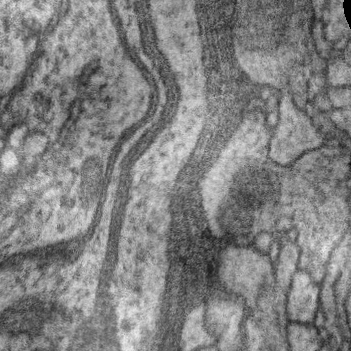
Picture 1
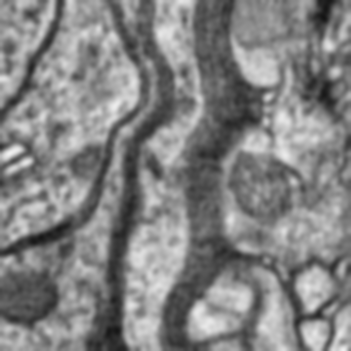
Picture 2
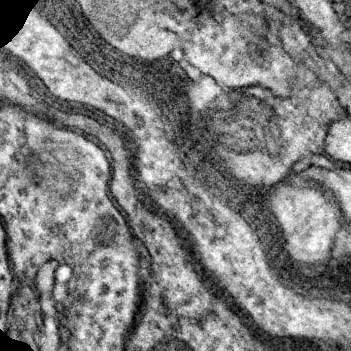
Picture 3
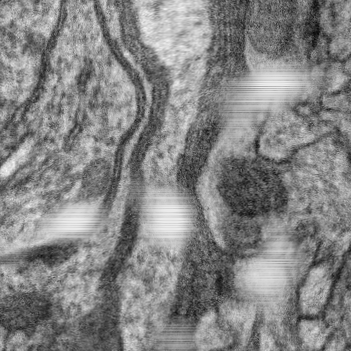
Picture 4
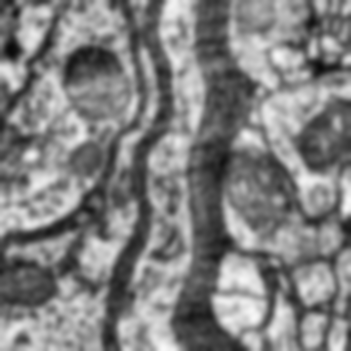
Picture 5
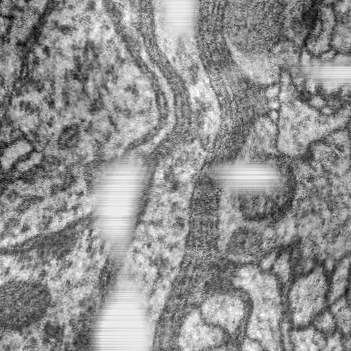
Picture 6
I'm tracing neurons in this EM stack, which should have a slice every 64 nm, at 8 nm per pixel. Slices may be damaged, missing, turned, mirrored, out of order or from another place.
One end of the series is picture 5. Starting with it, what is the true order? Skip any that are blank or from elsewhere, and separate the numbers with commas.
5, 3, 2, 6, 4, 1

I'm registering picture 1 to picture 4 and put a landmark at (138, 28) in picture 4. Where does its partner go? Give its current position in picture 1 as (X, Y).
(157, 35)

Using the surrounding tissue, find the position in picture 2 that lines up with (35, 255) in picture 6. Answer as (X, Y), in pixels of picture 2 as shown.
(32, 254)

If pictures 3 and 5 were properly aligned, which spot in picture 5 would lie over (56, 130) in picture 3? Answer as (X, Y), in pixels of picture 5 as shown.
(130, 61)

